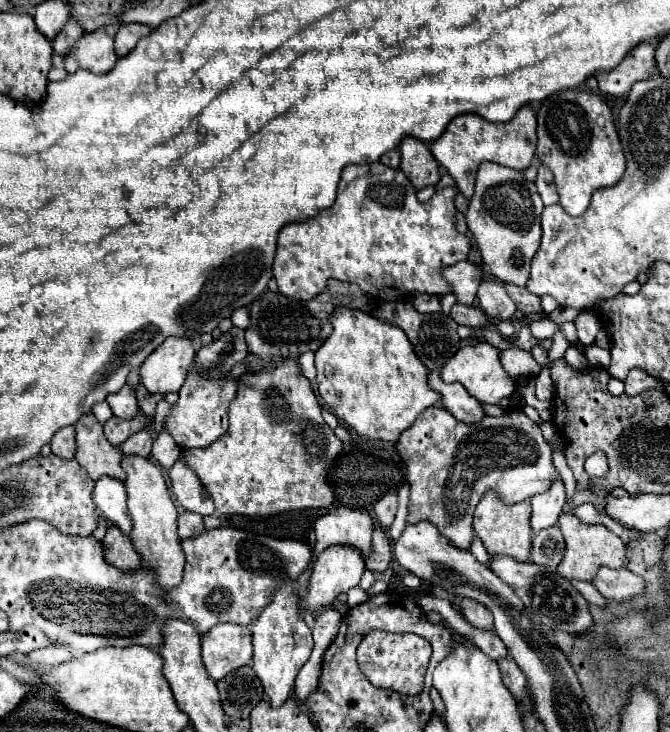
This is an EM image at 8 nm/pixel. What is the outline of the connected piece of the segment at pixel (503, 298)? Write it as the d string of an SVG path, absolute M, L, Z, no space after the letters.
M482 281L478 287L478 303L480 309L490 317L490 319L510 319L516 311L514 301L506 293L506 287L502 281Z

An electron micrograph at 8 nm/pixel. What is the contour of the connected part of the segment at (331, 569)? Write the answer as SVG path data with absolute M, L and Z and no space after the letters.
M328 547L314 561L312 575L308 581L308 593L306 597L300 597L300 611L316 613L330 607L340 593L346 593L348 589L360 583L362 573L364 573L364 561L358 551L352 551L352 547Z

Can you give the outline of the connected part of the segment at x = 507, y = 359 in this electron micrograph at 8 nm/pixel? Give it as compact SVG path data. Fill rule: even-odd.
M510 347L500 351L500 361L514 381L518 381L520 377L532 377L532 375L536 377L542 371L542 365L536 363L532 353L520 347Z

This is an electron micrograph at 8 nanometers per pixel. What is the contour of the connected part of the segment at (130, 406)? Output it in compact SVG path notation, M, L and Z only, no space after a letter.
M124 385L118 393L108 395L108 405L114 413L114 417L120 419L134 419L138 413L138 401L136 401L136 391L130 385Z

